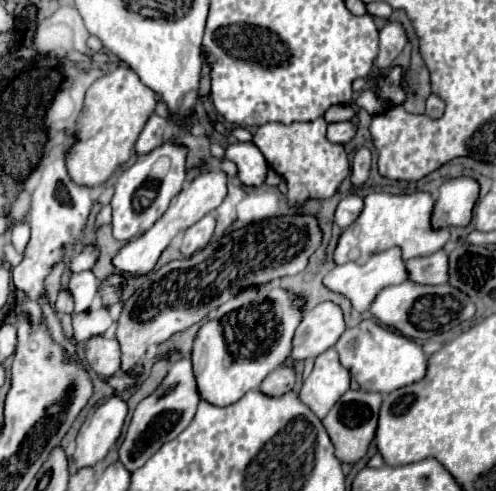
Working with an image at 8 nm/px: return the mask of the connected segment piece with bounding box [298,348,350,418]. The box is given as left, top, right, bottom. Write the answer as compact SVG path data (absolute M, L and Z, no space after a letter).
M330 348L328 352L316 358L314 370L304 380L298 398L318 418L324 418L348 388L350 388L350 372L338 362L336 350Z

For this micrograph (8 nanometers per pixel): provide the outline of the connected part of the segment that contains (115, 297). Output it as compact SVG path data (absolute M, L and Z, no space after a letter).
M114 274L114 276L110 276L108 282L104 284L104 288L102 288L102 304L104 304L106 308L110 308L112 304L120 302L120 282L122 282L122 278Z

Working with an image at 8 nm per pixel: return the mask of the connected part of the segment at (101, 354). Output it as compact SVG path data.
M94 336L86 342L86 360L94 372L110 378L120 372L120 346L114 338Z

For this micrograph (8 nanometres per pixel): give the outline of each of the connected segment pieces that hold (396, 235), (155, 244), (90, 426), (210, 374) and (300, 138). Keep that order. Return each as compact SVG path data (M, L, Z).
M372 192L364 198L364 208L360 216L340 234L336 250L334 250L334 262L346 264L356 262L364 264L368 256L398 246L404 254L404 260L416 258L416 256L430 256L432 252L438 252L444 248L444 244L450 240L448 228L434 230L430 226L430 214L432 214L434 200L426 192L414 192L408 196L394 196L384 192Z
M208 172L202 174L198 178L194 178L188 186L184 186L184 190L172 200L170 208L160 216L160 220L156 220L156 224L146 230L140 238L128 242L114 258L112 258L112 266L116 268L116 272L120 274L128 274L132 278L140 278L146 276L148 272L152 272L162 256L162 252L170 246L170 242L174 240L176 234L186 232L192 224L196 224L196 220L200 220L202 216L206 216L208 212L212 212L216 206L220 206L220 202L226 196L226 174L224 172Z
M112 396L88 414L76 436L76 450L72 454L76 468L88 468L106 458L110 446L120 436L126 412L126 402Z
M248 288L238 296L234 296L230 302L222 304L218 308L216 320L206 322L198 330L198 336L192 348L192 364L194 364L194 376L196 376L200 398L214 406L230 406L236 400L240 400L248 390L256 390L260 382L290 356L292 336L302 318L302 310L300 310L302 302L304 300L292 298L282 288L268 288L268 290Z
M326 120L278 124L270 122L256 130L252 140L264 154L270 168L288 180L288 204L292 208L304 206L304 202L318 198L326 200L334 196L340 182L348 176L348 156L342 144L332 144L326 138Z

